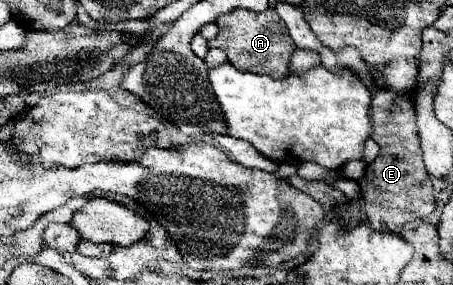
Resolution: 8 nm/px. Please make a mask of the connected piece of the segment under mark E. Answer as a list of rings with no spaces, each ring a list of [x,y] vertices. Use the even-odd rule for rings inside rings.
[[[380,88],[372,98],[372,122],[372,140],[380,146],[380,154],[372,164],[368,164],[366,174],[358,184],[370,226],[376,230],[396,232],[406,222],[430,216],[436,208],[432,182],[428,172],[424,172],[412,98],[408,94],[394,94],[392,90],[388,92]]]

